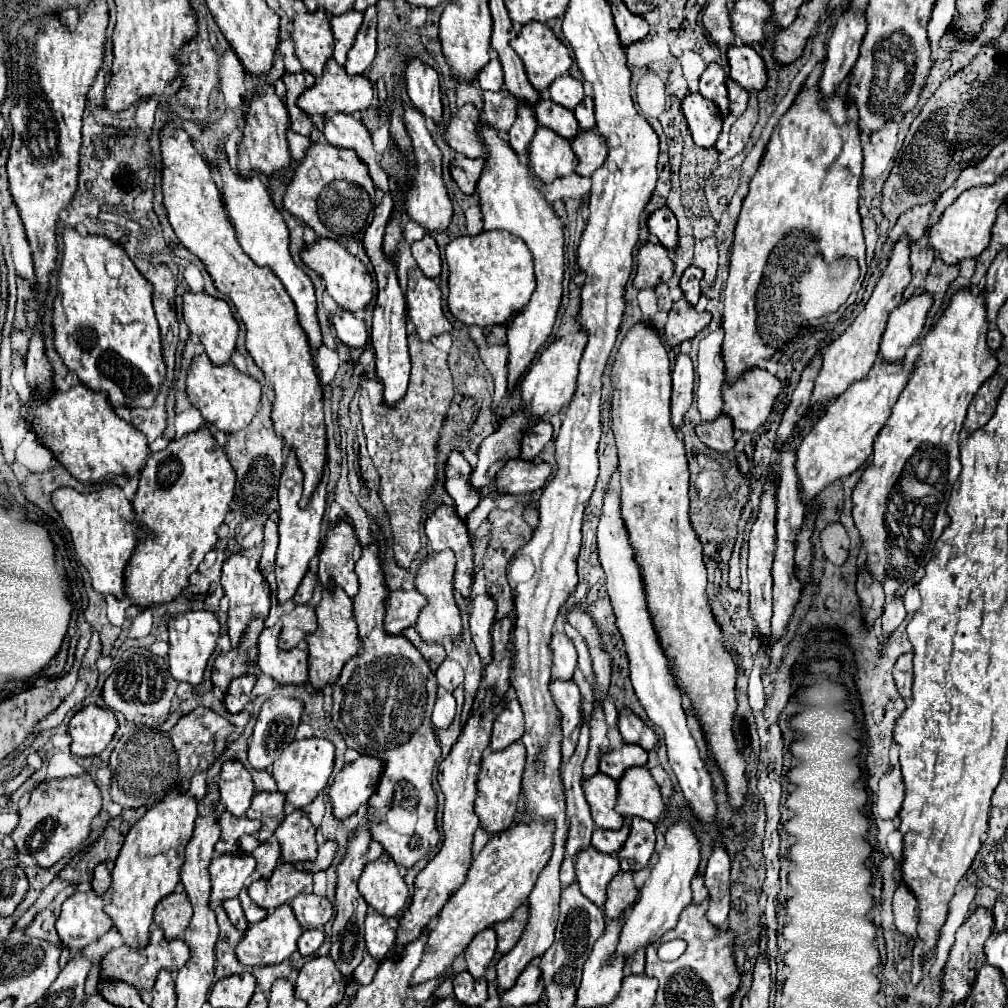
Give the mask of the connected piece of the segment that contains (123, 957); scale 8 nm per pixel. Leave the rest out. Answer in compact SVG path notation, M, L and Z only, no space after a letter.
M155 928L151 932L151 938L149 938L149 944L147 948L141 948L141 950L135 950L135 948L127 948L127 946L121 946L117 950L111 950L103 956L101 960L101 974L107 978L107 980L121 980L121 982L127 982L127 984L133 984L137 990L145 990L145 992L151 992L153 984L155 984L155 978L159 974L161 968L173 972L173 970L179 970L185 966L185 962L189 960L189 946L181 940L181 938L175 938L175 940L167 940L163 930L161 928Z

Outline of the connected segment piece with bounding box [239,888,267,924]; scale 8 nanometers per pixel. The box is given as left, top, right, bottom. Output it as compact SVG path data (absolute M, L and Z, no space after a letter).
M243 888L243 890L239 892L239 900L241 900L241 906L243 906L243 912L245 912L247 922L253 924L253 922L263 920L263 918L267 916L267 910L263 910L263 908L259 908L257 904L251 902L251 898L249 898L249 894L247 894L247 888Z

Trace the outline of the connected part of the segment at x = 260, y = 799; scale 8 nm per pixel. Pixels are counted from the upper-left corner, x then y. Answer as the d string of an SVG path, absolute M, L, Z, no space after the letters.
M257 792L251 800L251 806L247 810L247 818L257 818L261 820L261 830L257 834L257 838L261 842L267 842L277 826L283 822L285 814L283 814L283 804L285 804L285 796L281 792Z

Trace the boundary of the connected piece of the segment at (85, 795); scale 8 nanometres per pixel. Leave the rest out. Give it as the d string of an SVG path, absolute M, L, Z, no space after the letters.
M87 772L75 778L45 780L31 792L29 804L19 810L19 824L11 832L15 850L19 854L31 854L41 868L49 868L85 842L91 832L91 820L99 814L99 810L101 794Z

